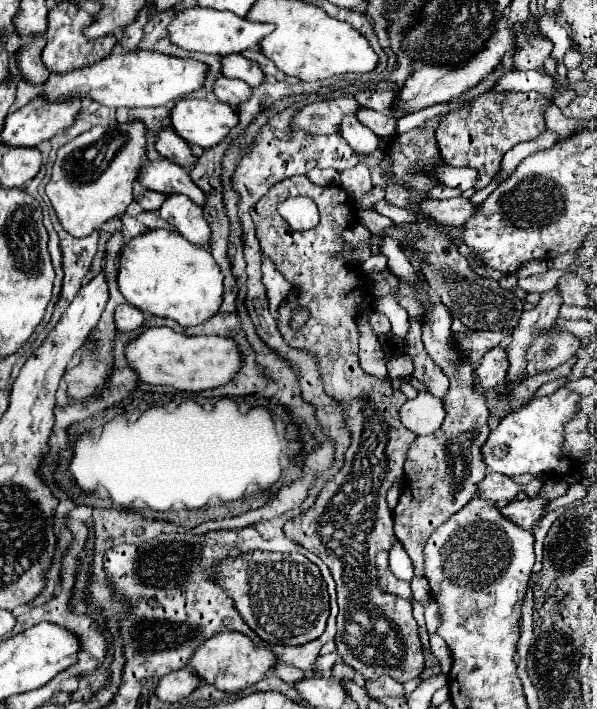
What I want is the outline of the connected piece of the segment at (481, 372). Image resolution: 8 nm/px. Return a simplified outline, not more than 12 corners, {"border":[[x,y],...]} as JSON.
{"border":[[489,350],[477,364],[475,382],[491,388],[505,382],[507,350]]}

